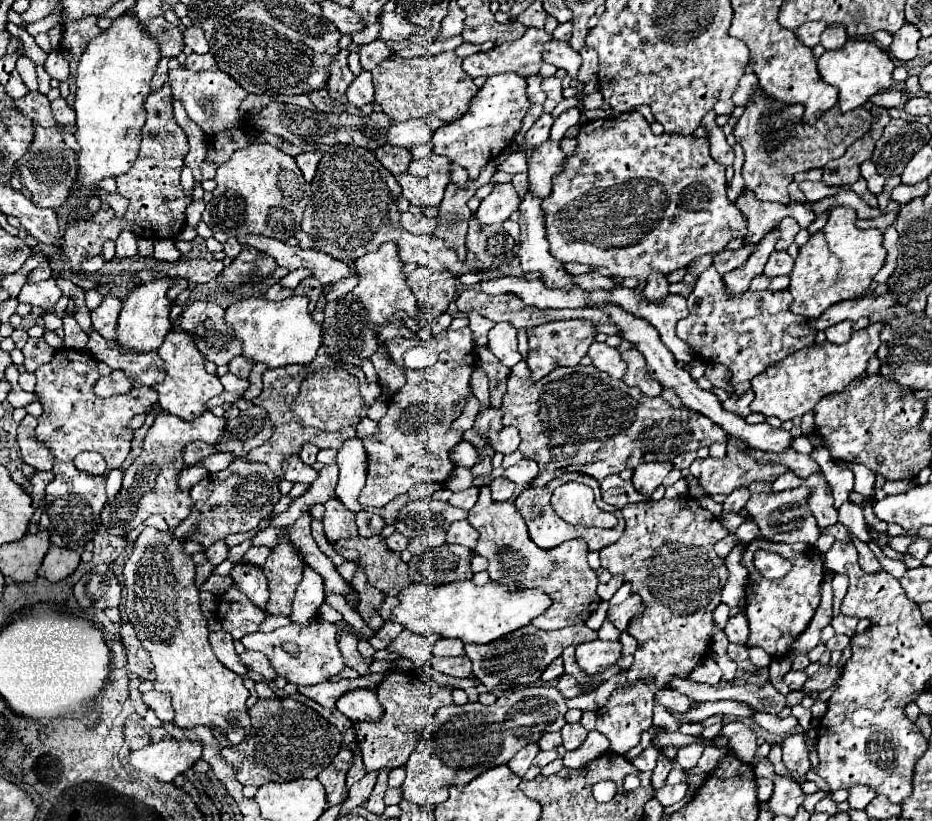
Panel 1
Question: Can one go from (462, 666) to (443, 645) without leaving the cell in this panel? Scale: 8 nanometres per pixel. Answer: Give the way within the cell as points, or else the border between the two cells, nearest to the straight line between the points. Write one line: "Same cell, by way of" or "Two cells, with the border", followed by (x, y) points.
Two cells, with the border (433, 654), (444, 657), (459, 657), (465, 654)

